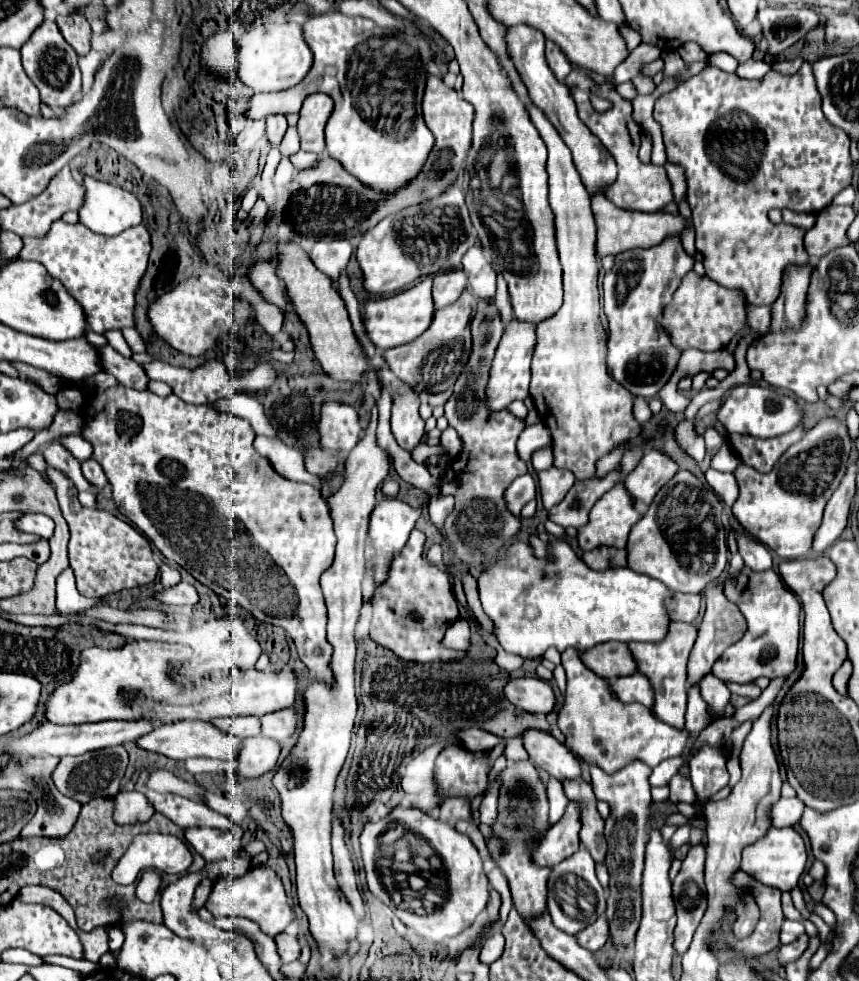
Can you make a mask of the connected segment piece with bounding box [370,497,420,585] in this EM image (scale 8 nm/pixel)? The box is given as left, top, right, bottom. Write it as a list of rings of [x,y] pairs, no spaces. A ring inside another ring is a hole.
[[[382,497],[376,503],[376,507],[370,515],[370,537],[372,537],[374,549],[376,549],[376,557],[374,557],[376,585],[380,585],[384,581],[386,563],[390,561],[392,553],[396,553],[404,547],[418,517],[420,517],[418,509],[412,509],[410,505],[406,505],[398,499]]]

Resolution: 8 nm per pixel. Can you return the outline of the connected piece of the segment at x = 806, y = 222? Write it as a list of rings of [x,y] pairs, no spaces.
[[[784,209],[782,215],[784,215],[784,223],[792,223],[792,225],[802,227],[802,229],[811,229],[816,222],[814,213],[794,213],[790,209]]]

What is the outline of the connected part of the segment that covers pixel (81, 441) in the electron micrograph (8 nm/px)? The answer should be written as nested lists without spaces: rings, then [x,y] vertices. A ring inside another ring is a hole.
[[[68,435],[68,437],[62,437],[60,443],[64,443],[74,455],[78,461],[86,461],[92,457],[92,445],[84,439],[84,437],[76,437],[76,435]]]

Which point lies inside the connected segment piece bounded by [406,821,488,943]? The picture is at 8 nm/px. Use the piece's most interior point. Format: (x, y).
(466, 883)

